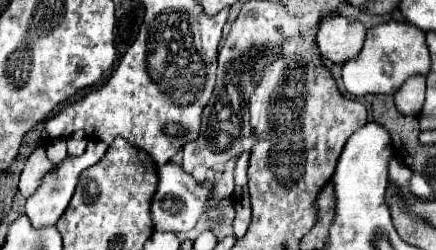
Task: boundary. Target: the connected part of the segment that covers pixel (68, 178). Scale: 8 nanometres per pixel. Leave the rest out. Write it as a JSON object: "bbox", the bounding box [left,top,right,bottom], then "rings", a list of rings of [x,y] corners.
{"bbox":[26,141,108,227],"rings":[[[90,141],[88,147],[86,147],[86,151],[84,151],[84,155],[80,155],[80,157],[66,157],[64,161],[60,161],[54,169],[50,169],[42,177],[40,187],[26,201],[26,215],[30,217],[30,221],[32,221],[34,227],[46,227],[46,225],[54,225],[58,221],[58,217],[64,213],[64,209],[68,207],[68,203],[70,203],[72,195],[74,195],[74,189],[78,185],[78,175],[82,171],[86,171],[88,167],[92,167],[94,163],[98,163],[104,157],[106,149],[108,149],[106,143]]]}

